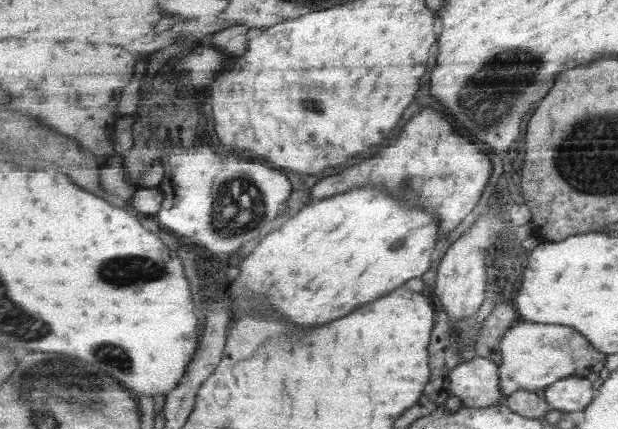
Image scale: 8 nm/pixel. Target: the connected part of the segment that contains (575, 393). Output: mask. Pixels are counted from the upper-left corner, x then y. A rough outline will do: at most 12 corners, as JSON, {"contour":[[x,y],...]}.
{"contour":[[566,377],[544,388],[550,410],[577,412],[594,397],[591,378]]}

